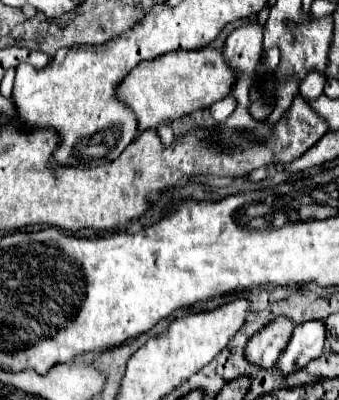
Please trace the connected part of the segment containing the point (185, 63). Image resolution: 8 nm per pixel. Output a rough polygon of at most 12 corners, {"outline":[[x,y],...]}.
{"outline":[[219,49],[139,63],[117,87],[137,135],[211,107],[233,73]]}

